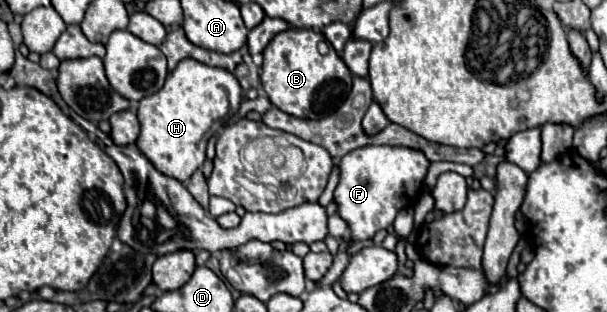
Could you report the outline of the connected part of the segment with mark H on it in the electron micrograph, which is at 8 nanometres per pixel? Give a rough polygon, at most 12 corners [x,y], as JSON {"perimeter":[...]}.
{"perimeter":[[186,58],[140,100],[136,146],[184,182],[238,112],[228,70]]}

